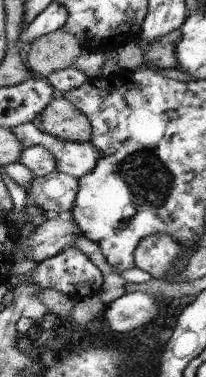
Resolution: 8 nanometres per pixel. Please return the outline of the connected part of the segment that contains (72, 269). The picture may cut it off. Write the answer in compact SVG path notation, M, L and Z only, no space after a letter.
M72 246L53 258L40 261L38 269L30 280L31 283L36 283L42 289L55 289L77 301L99 295L103 284L103 275L86 254Z

